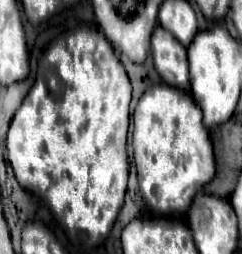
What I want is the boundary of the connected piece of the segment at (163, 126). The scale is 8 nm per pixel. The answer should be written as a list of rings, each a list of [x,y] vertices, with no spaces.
[[[153,85],[139,99],[133,113],[133,151],[141,197],[157,215],[169,217],[173,213],[187,213],[195,195],[215,177],[213,145],[209,139],[209,131],[201,123],[201,111],[197,111],[197,105],[193,103],[189,93],[169,85]]]

